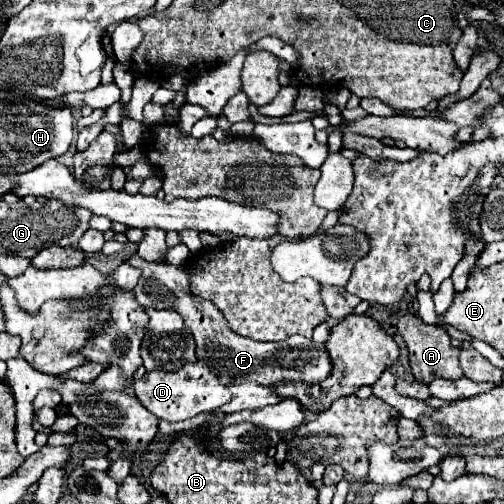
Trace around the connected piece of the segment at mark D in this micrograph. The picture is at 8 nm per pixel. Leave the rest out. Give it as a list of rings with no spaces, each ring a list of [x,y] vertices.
[[[200,360],[196,364],[186,364],[178,372],[146,372],[144,378],[134,382],[134,394],[140,400],[140,404],[148,408],[154,416],[172,422],[182,422],[198,414],[218,410],[230,400],[228,388],[222,386],[210,372],[210,368]]]

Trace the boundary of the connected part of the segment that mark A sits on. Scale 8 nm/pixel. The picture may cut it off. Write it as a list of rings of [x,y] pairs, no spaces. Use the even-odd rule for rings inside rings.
[[[406,314],[398,320],[396,324],[398,334],[404,338],[408,352],[410,352],[410,370],[416,380],[422,380],[424,384],[430,384],[434,378],[448,378],[448,380],[458,380],[462,378],[462,366],[460,366],[460,348],[454,348],[450,344],[450,336],[446,328],[440,326],[430,326],[422,322],[422,318],[414,314]]]

